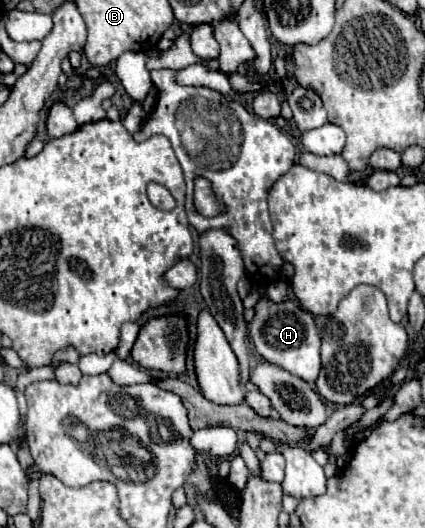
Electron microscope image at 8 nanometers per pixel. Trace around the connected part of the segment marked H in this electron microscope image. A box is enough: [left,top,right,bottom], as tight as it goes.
[248,297,321,385]

